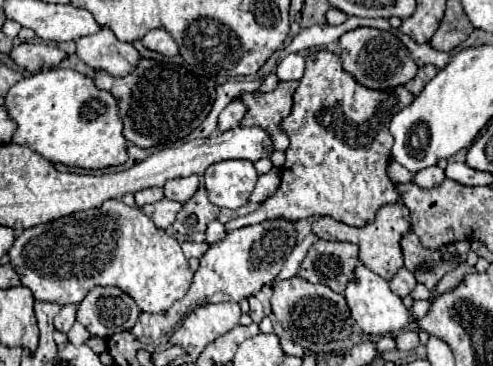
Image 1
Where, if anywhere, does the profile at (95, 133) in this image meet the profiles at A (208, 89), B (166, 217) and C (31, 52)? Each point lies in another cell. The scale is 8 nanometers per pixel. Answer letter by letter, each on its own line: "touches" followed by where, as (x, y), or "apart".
A: touches (117, 105)
B: apart
C: touches (40, 71)

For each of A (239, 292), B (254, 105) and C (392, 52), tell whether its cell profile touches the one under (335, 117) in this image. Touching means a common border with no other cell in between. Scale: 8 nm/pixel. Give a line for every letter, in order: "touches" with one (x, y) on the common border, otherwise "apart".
A: touches (262, 221)
B: touches (288, 115)
C: touches (360, 83)

